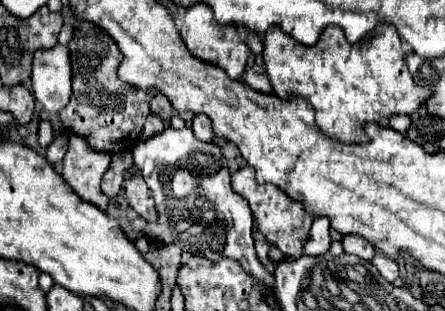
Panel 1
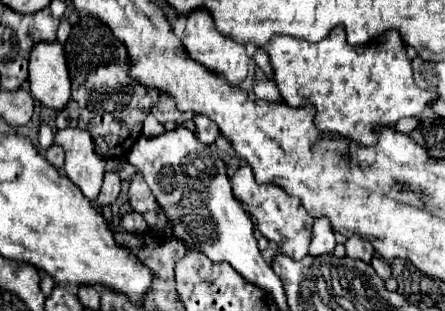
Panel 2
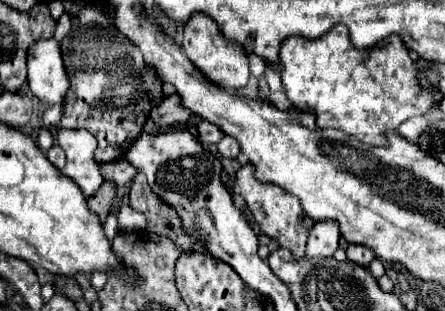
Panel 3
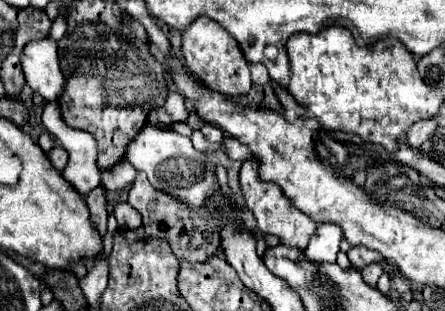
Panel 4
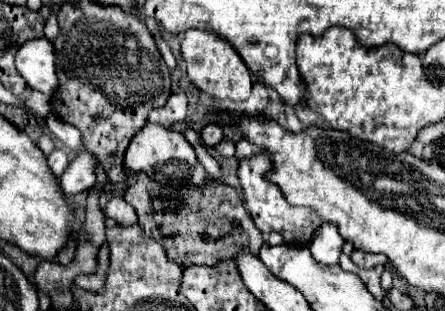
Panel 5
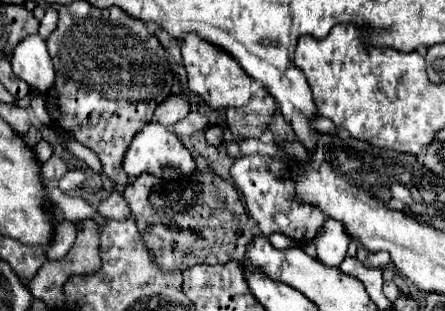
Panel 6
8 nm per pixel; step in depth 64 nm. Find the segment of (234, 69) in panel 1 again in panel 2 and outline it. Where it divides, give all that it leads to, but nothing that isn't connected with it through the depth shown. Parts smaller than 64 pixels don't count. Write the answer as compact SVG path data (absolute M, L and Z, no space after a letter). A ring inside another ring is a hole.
M196 10L196 12L188 14L188 24L184 30L182 44L192 60L196 60L198 64L202 64L204 68L208 68L214 74L220 74L228 84L238 86L244 82L244 78L248 74L248 56L246 56L244 46L228 40L226 36L220 36L220 32L216 32L216 26L212 24L212 16L208 16L208 12Z

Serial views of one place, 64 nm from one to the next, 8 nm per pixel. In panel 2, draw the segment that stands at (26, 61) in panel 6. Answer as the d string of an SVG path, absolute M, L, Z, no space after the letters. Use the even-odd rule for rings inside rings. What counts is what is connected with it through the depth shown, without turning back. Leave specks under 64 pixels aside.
M40 42L30 52L30 94L52 110L62 110L70 98L70 76L60 42Z

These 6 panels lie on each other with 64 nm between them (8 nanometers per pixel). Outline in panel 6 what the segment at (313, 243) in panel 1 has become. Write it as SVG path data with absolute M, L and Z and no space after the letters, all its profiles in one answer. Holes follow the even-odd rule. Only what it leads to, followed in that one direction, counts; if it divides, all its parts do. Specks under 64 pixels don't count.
M328 218L324 226L320 228L320 232L316 234L314 242L316 242L316 252L322 264L340 266L340 262L346 258L350 236L344 230L342 222Z

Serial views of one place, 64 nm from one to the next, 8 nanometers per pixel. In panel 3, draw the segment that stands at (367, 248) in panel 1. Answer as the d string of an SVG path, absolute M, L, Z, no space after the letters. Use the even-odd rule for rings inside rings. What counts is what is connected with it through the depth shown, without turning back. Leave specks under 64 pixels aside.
M350 244L346 252L348 252L348 260L356 262L360 266L368 266L376 258L376 254L370 248L364 248L360 244Z

